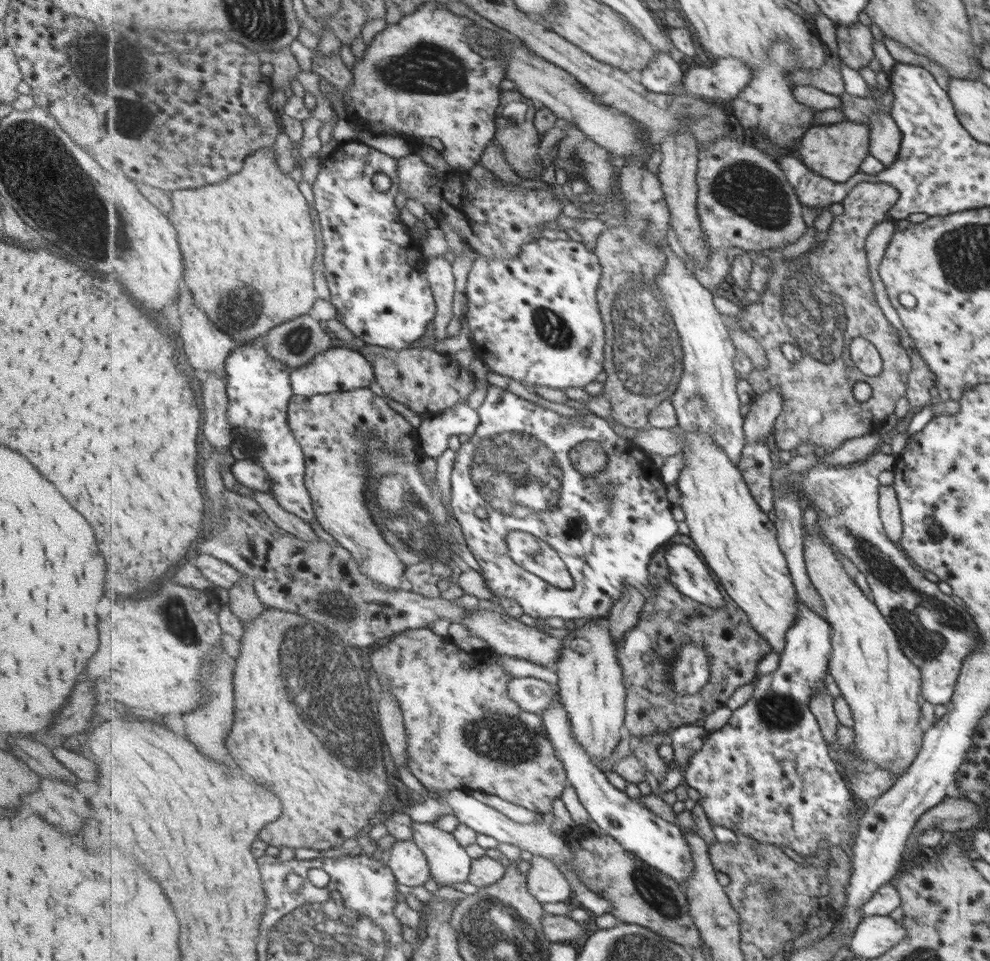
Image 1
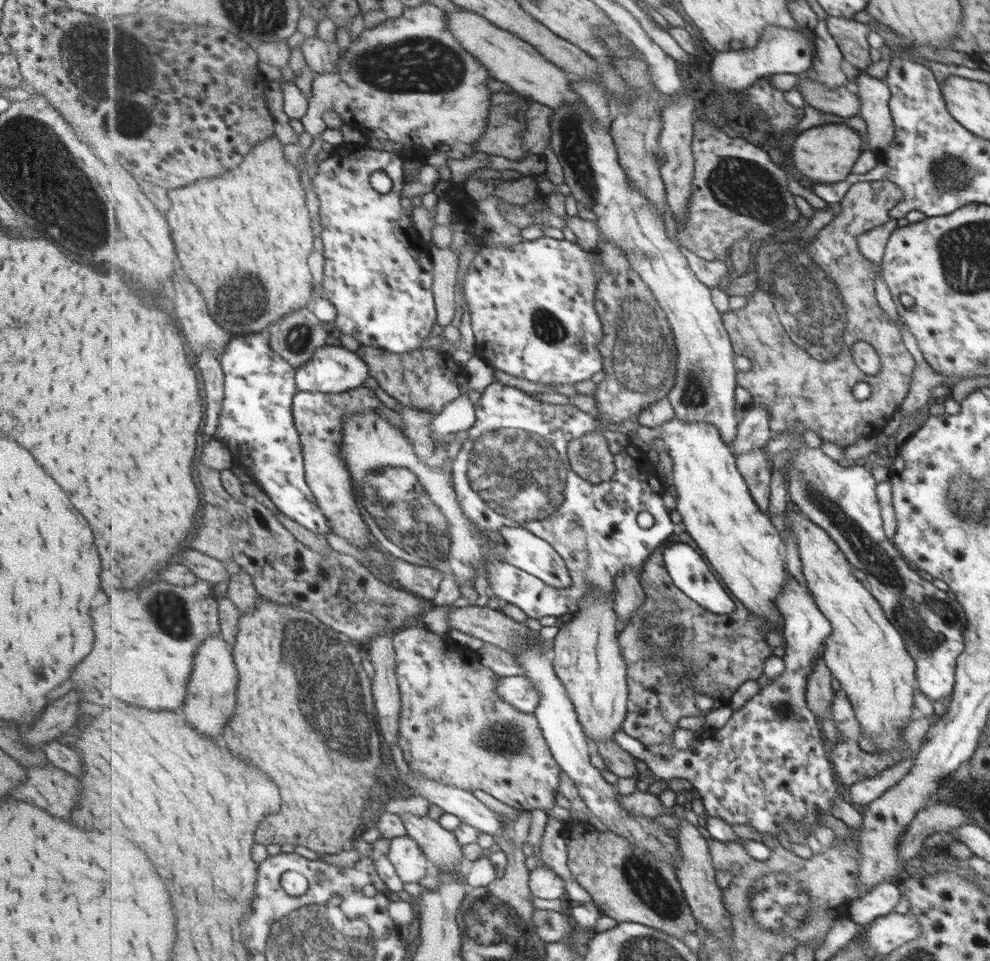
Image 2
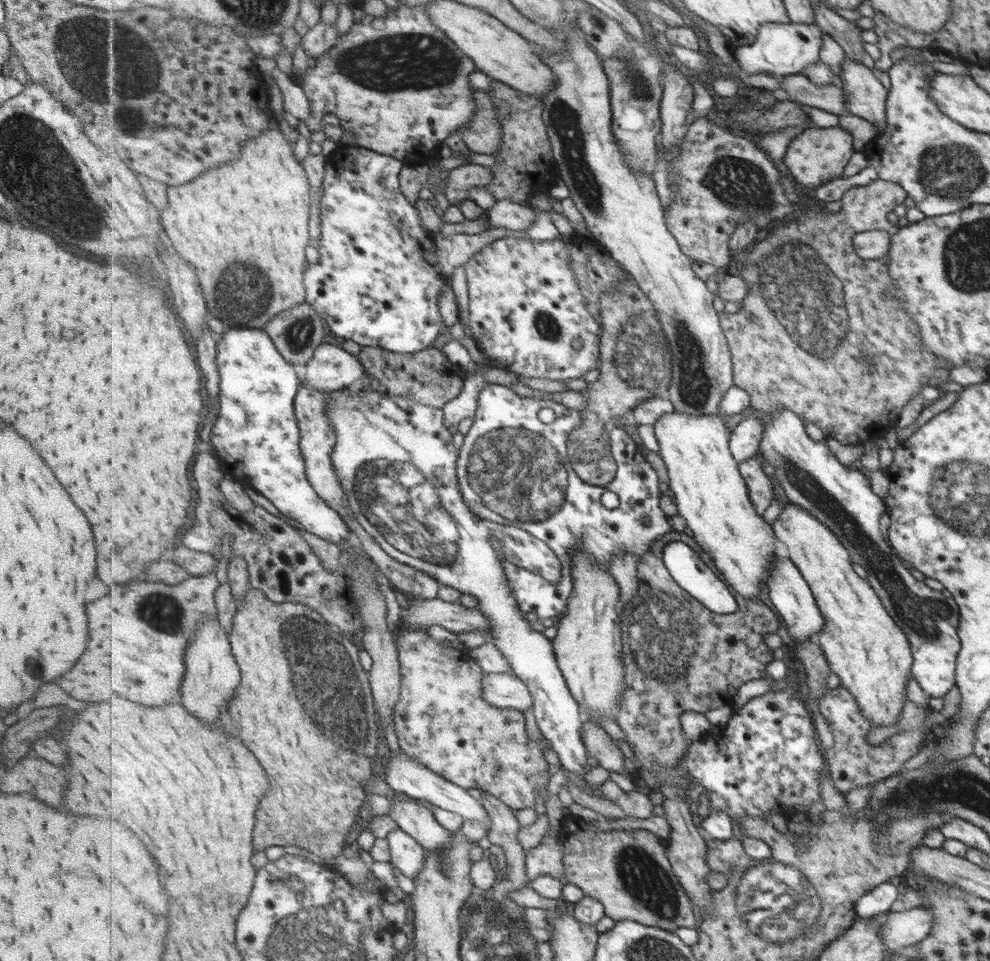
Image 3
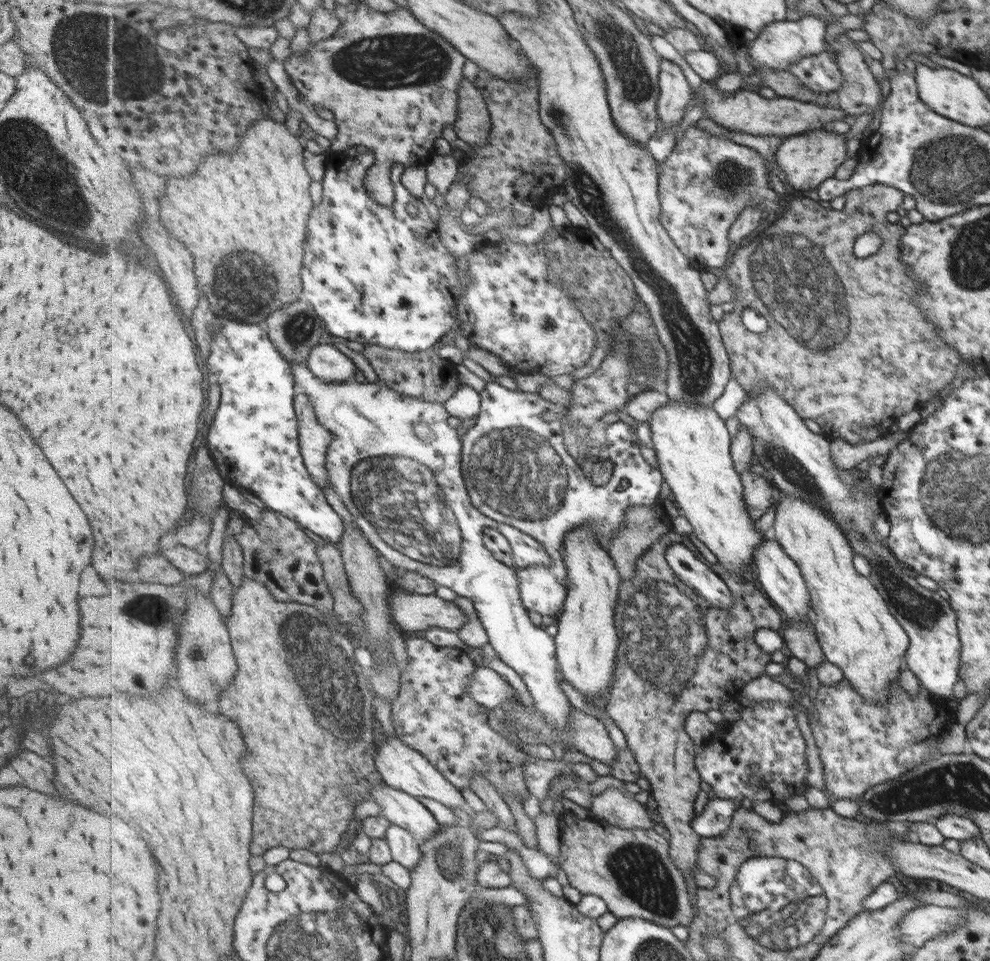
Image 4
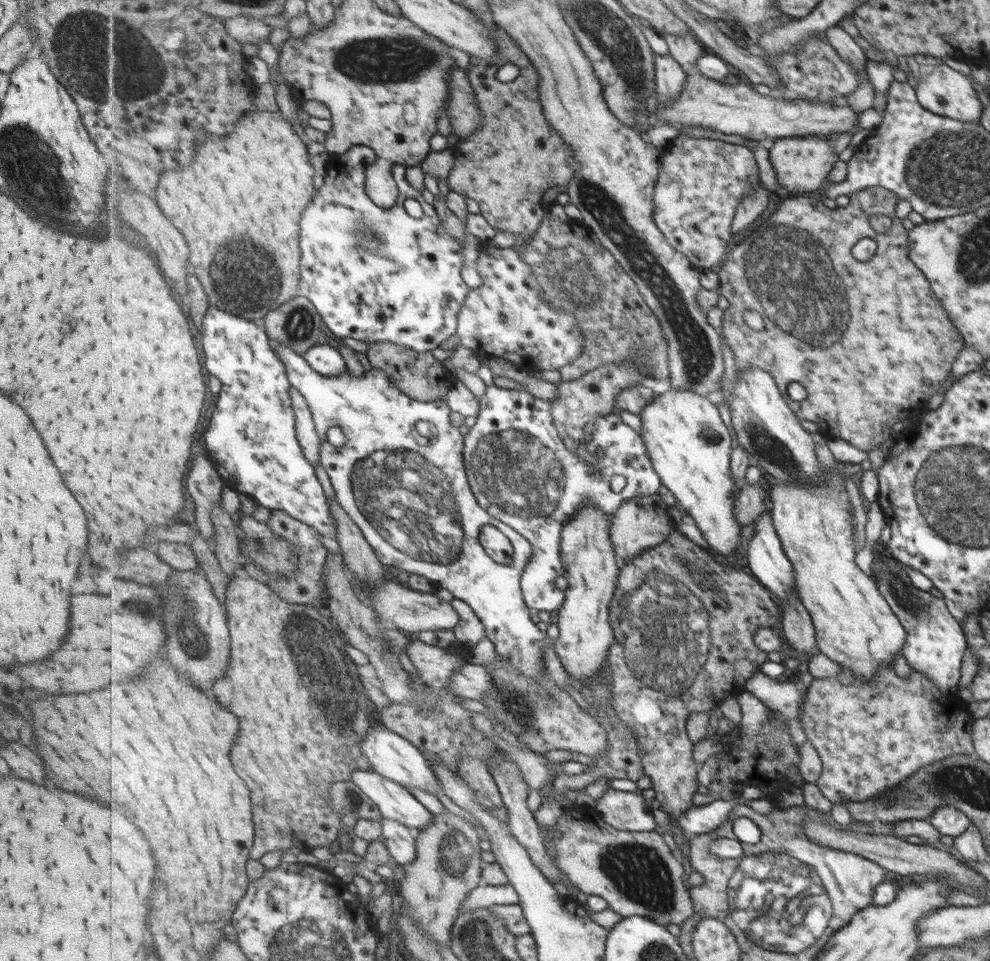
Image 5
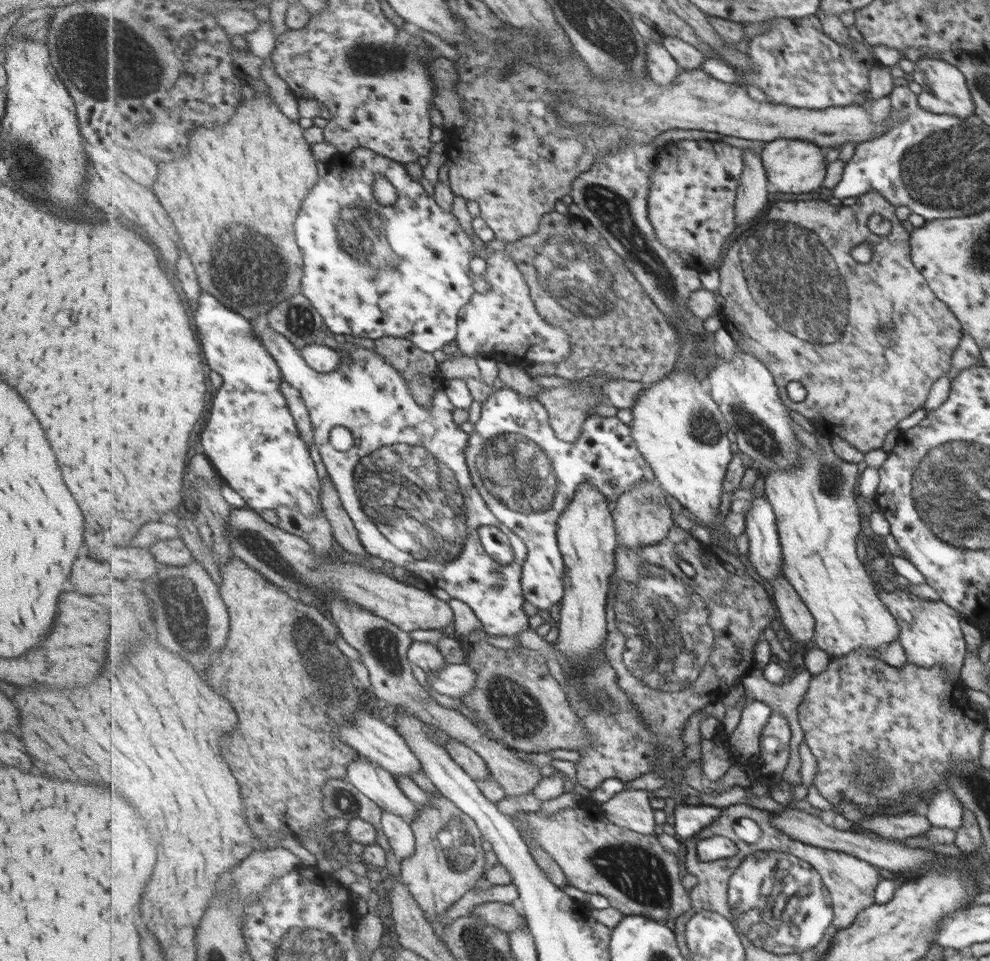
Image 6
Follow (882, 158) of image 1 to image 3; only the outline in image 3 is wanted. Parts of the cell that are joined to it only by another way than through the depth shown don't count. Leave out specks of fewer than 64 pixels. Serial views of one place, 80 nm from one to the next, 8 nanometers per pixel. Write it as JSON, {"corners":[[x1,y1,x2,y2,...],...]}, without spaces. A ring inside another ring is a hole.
{"corners":[[845,56,843,59,837,82,844,94,846,112,875,126,877,136,886,125,884,112,887,89,879,83,872,69]]}

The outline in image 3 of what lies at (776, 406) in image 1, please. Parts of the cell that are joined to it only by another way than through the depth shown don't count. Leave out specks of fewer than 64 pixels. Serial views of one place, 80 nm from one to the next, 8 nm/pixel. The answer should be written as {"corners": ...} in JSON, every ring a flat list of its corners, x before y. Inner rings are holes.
{"corners":[[750,411,746,417,731,430,730,449,737,463,741,464,759,455,764,435,764,420,761,411]]}

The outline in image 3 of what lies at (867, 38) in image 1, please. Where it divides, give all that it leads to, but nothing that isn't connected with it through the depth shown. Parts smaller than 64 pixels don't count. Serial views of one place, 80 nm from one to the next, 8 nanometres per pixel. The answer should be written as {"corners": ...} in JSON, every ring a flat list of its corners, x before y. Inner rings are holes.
{"corners":[[823,2,811,5,814,22,820,27,822,32,829,35,842,49,844,56,856,60,867,68,874,68,874,61,865,53,861,44,863,41,859,37,861,29,856,27,853,21,847,21,837,15]]}

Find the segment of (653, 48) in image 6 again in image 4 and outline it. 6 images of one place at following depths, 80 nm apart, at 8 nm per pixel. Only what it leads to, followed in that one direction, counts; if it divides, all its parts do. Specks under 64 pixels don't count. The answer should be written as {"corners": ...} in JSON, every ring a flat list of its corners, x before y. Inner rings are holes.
{"corners":[[662,58,660,70,660,97,658,113,662,121,661,128,677,126,693,98,691,86,685,72,679,64]]}

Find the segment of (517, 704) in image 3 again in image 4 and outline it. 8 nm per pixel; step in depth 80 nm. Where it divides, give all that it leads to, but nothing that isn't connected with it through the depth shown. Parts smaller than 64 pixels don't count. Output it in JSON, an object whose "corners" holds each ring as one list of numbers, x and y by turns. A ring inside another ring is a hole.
{"corners":[[477,667,469,680,469,695,489,709,499,710,507,701,515,700,514,684,496,668]]}

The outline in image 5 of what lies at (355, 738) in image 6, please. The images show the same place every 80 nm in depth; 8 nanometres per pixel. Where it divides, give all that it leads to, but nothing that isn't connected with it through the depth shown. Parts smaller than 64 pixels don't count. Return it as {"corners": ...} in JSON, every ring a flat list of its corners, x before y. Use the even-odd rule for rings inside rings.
{"corners":[[382,723,379,726,371,726,367,738,363,738,362,740,362,751,371,759,373,770,402,784,405,788,409,790,415,788,433,794,434,796,447,795,443,791,440,780,436,777,425,753,420,748,417,748,410,740,392,732]]}

